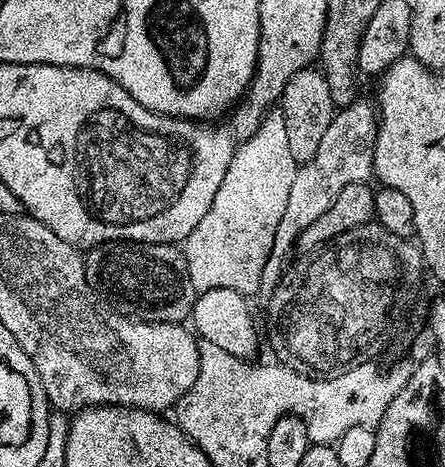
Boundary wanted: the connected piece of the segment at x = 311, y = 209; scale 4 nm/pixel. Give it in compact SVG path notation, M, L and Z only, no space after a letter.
M359 98L339 107L330 119L328 130L324 130L324 138L320 138L316 154L312 154L310 161L299 167L296 178L292 178L292 190L288 190L288 206L276 230L274 249L262 271L263 289L273 290L278 285L284 273L282 259L297 238L298 231L320 219L325 212L327 215L333 207L335 197L340 190L344 190L344 186L366 184L374 176L374 143L378 133L379 113L375 105L371 104L365 98Z

